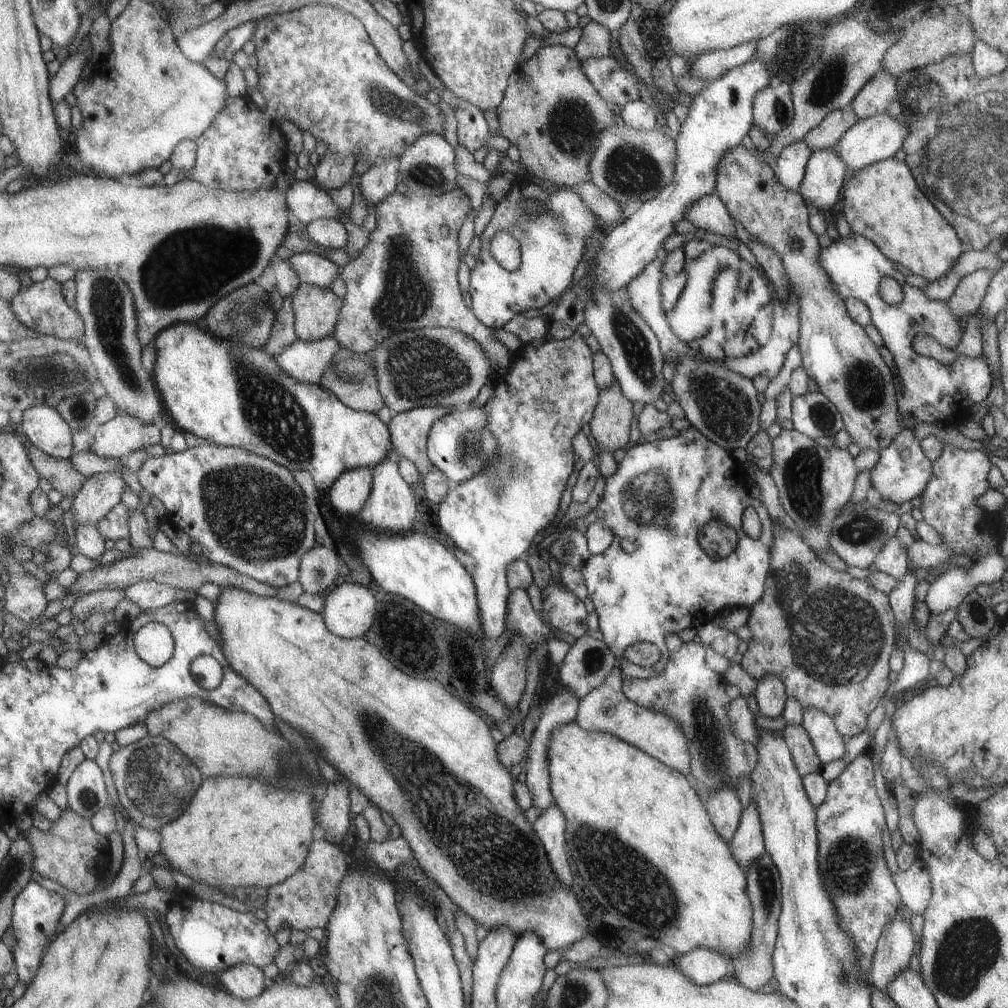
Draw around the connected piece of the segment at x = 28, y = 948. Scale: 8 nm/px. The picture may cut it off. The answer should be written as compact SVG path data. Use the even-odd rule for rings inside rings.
M32 881L18 897L15 906L15 921L13 930L17 936L17 946L14 948L17 958L17 976L20 981L30 985L43 965L48 938L58 930L60 920L66 912L66 898L58 892L46 890L42 884Z

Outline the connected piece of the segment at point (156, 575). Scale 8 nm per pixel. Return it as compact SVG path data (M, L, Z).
M155 548L144 549L142 553L135 556L120 558L115 563L104 562L102 567L86 571L78 577L78 582L70 588L77 595L76 600L89 594L106 589L125 589L138 581L156 581L162 584L175 586L184 590L196 592L206 582L217 584L220 589L226 587L238 587L240 590L250 591L252 594L276 597L277 588L272 585L254 580L249 576L240 574L238 571L224 565L197 564L182 554L165 553Z

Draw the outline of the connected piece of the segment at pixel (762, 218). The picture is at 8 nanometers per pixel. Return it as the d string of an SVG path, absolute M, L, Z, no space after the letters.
M743 145L730 147L719 162L719 170L715 180L714 192L724 202L730 216L748 230L752 238L760 239L770 245L783 260L792 291L799 300L799 350L802 367L808 376L813 378L820 392L827 395L838 407L843 417L843 426L849 432L853 442L861 450L872 449L883 451L893 444L902 430L902 422L898 420L899 406L896 406L896 388L892 382L892 373L882 360L880 352L876 352L874 342L866 336L864 328L848 314L846 301L834 290L831 278L819 263L822 250L818 235L811 229L810 208L803 195L798 191L788 190L778 179L774 168L770 166L758 150L753 151Z

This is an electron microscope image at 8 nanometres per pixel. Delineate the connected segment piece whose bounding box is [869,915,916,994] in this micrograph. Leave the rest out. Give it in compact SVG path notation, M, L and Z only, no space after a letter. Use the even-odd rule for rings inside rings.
M900 915L885 927L869 970L874 988L886 994L893 978L909 968L910 958L916 953L915 941L910 922Z

